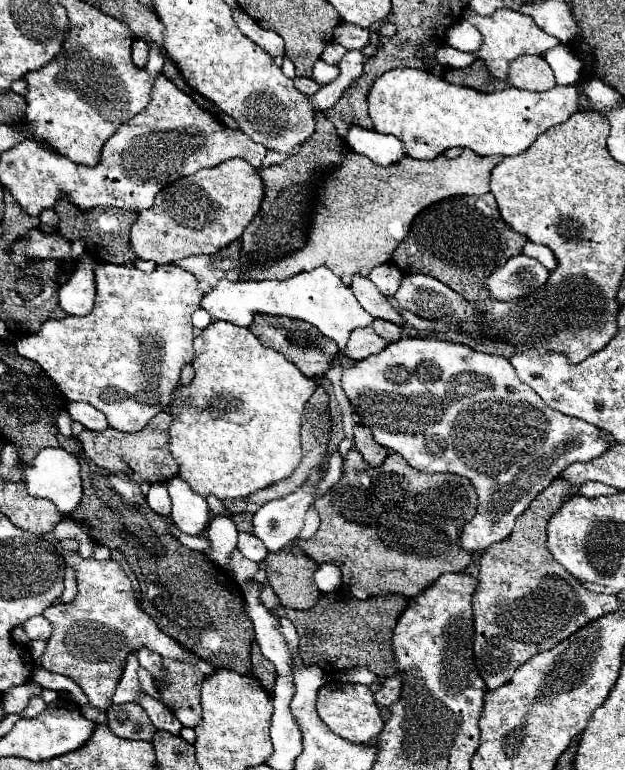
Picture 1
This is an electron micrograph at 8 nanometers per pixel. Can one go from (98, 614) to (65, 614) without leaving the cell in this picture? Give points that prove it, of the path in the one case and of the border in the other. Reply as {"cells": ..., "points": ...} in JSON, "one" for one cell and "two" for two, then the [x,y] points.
{"cells":"one","points":[[81,616]]}

